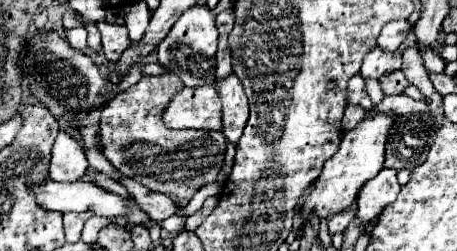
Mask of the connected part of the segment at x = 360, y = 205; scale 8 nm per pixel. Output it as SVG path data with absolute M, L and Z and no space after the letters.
M383 168L361 188L361 194L357 196L357 218L361 218L365 224L371 222L385 206L397 198L399 190L401 186L397 182L397 172Z

